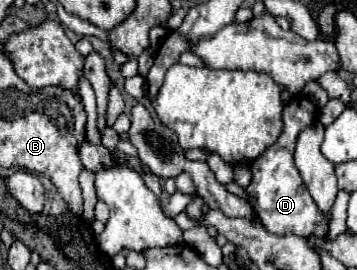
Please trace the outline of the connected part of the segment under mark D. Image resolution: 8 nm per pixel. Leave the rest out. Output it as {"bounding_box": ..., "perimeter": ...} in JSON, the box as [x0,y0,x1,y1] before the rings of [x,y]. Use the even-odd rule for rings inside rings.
{"bounding_box":[246,94,328,238],"perimeter":[[[300,94],[300,98],[292,98],[284,106],[284,114],[282,114],[284,130],[282,130],[280,138],[262,156],[258,156],[250,166],[252,182],[246,188],[246,192],[250,196],[250,204],[258,216],[258,222],[264,224],[264,228],[272,234],[278,234],[278,236],[296,234],[296,236],[304,236],[304,238],[310,234],[316,234],[316,236],[328,234],[328,218],[316,208],[314,200],[310,198],[308,190],[304,188],[304,182],[294,164],[296,140],[298,140],[300,132],[304,128],[308,128],[308,124],[316,122],[316,116],[318,116],[318,106],[308,96]]]}

